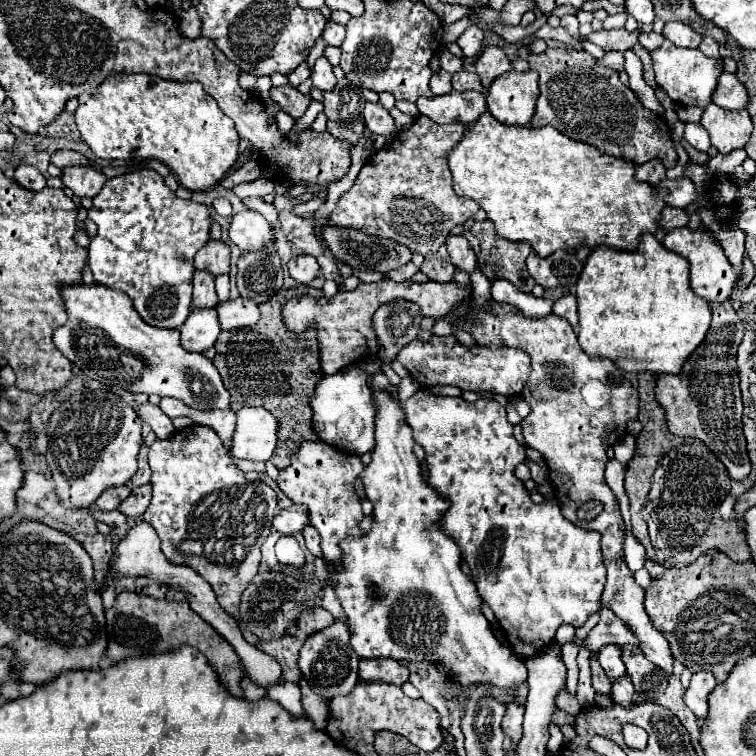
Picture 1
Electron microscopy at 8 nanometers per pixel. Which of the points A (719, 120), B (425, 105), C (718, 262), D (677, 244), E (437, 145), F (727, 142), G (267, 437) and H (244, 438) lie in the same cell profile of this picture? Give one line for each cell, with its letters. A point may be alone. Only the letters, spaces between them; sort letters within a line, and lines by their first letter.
A F
B
C D
E
G H

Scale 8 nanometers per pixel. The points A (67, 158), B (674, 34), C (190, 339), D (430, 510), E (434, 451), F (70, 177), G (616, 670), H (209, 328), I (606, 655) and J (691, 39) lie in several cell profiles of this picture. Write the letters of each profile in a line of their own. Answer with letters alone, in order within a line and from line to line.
A
B J
C H
D
E
F
G I

